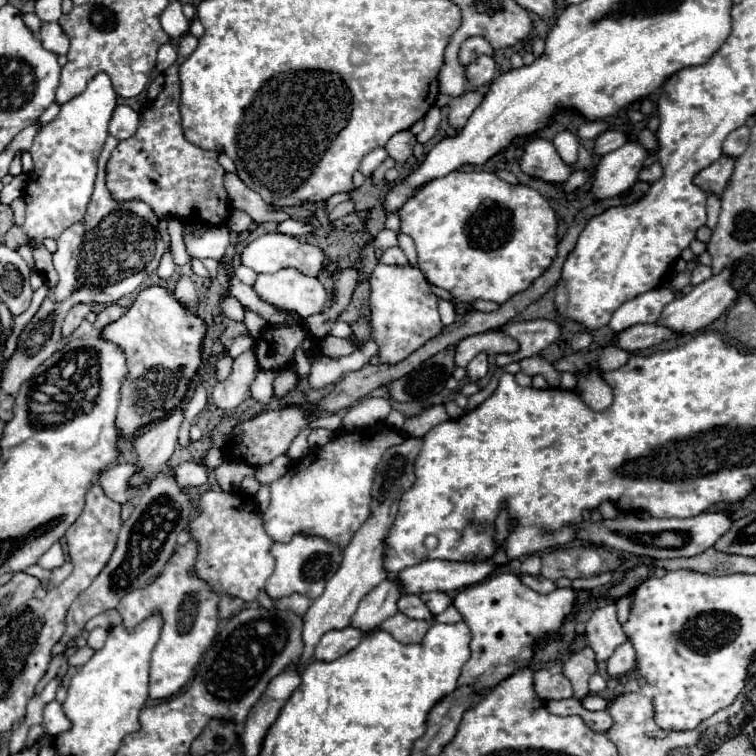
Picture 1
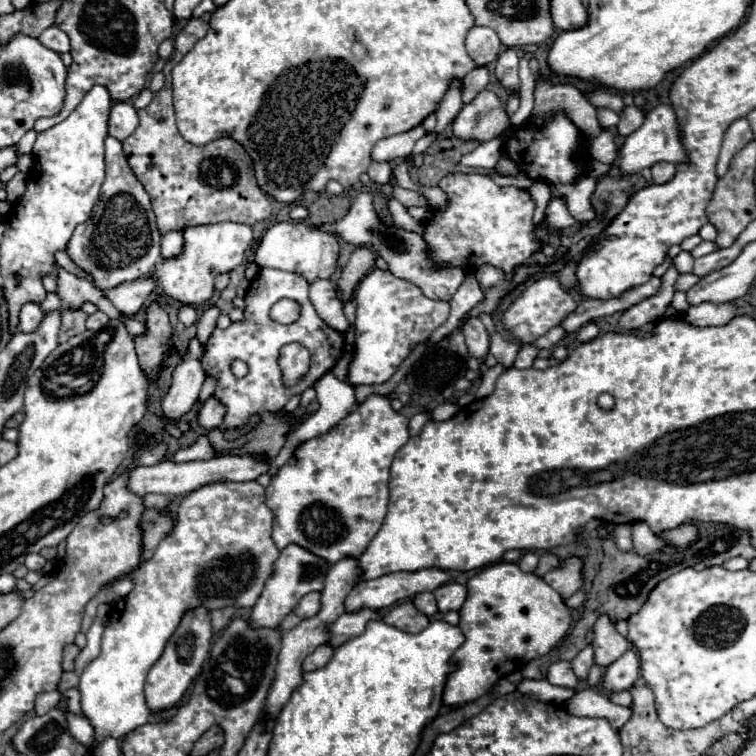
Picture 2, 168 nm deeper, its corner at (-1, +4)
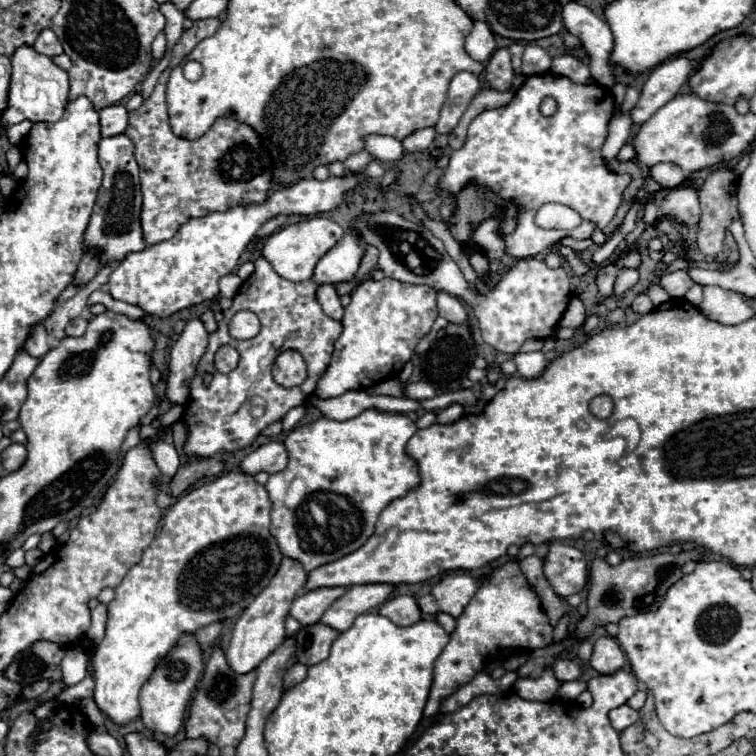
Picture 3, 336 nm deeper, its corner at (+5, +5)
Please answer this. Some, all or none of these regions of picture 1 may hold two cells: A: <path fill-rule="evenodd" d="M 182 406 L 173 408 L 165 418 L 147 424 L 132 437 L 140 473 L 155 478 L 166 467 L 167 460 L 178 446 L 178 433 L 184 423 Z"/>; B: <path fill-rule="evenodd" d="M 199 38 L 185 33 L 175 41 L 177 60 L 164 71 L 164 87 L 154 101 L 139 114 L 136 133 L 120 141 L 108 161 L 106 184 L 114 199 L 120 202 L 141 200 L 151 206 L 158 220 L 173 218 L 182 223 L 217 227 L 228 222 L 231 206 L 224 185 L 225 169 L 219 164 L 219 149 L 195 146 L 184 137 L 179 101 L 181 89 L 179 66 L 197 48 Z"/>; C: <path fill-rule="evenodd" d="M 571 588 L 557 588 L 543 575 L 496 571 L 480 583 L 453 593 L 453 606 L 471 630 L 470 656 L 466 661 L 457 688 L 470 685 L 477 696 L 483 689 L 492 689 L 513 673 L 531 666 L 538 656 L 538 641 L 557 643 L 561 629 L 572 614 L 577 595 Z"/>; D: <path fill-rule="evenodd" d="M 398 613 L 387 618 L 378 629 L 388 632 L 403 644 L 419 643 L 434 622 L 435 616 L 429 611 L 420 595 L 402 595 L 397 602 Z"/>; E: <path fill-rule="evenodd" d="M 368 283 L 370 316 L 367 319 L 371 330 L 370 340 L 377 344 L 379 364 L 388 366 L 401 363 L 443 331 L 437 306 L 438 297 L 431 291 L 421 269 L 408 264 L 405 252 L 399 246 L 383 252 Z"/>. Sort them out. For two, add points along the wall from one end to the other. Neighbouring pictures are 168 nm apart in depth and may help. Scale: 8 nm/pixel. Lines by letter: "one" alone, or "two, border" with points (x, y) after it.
A: one
B: one
C: two, border (519, 574), (518, 577), (525, 584), (541, 593), (547, 593), (558, 588)
D: two, border (398, 612), (400, 611), (412, 618), (427, 620), (431, 624)
E: two, border (380, 261), (390, 265), (407, 264)

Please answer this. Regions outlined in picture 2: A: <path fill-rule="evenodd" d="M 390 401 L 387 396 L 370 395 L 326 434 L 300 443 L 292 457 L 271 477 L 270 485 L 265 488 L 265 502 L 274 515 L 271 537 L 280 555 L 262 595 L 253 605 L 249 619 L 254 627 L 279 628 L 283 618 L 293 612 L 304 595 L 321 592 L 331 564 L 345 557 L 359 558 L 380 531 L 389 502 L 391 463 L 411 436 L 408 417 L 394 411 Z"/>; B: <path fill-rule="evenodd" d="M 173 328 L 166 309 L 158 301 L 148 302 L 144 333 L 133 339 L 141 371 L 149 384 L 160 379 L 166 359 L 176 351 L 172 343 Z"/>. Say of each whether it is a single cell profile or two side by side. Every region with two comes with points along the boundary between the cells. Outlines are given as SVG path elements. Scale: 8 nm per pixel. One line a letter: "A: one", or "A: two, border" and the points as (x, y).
A: two, border (280, 550), (286, 545), (295, 542), (331, 563)
B: one

